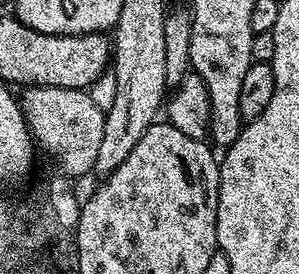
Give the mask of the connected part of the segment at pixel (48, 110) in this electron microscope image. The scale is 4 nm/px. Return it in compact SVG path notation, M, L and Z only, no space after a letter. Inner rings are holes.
M27 86L21 92L21 107L27 120L27 129L40 149L43 148L55 159L55 164L64 172L62 175L83 176L94 173L101 137L105 134L105 114L97 102L93 102L90 91L81 88L36 88Z

